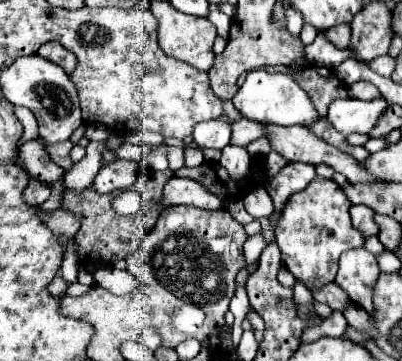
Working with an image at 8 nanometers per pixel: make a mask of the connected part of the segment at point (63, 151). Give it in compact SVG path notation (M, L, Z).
M65 141L65 143L55 143L55 145L47 145L47 143L43 143L45 145L45 151L49 153L49 157L51 157L51 161L53 163L57 163L59 167L63 167L65 171L73 165L73 161L69 159L69 151L71 151L71 147L73 147L73 143L71 141Z

